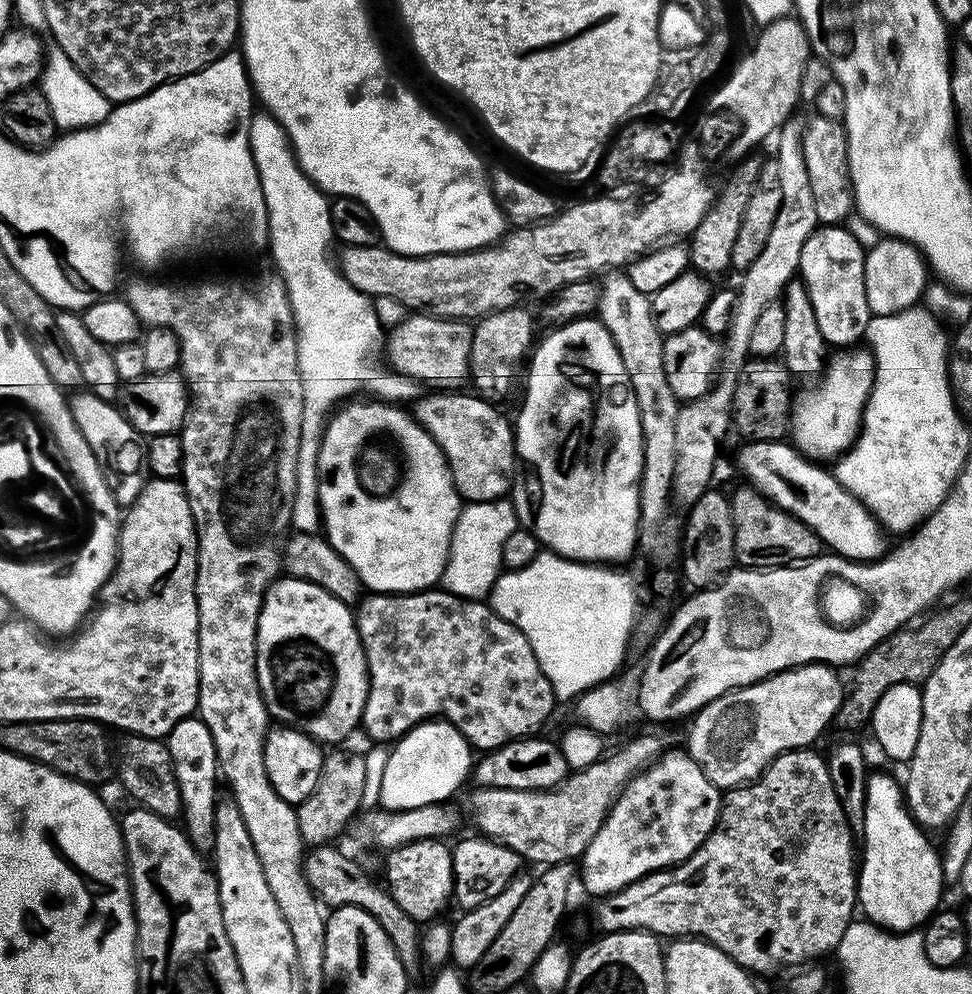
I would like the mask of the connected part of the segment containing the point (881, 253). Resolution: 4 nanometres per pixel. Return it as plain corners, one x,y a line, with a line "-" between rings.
880,238
876,245
865,251
864,273
866,302
873,316
889,316
917,307
930,283
930,269
918,249
895,238

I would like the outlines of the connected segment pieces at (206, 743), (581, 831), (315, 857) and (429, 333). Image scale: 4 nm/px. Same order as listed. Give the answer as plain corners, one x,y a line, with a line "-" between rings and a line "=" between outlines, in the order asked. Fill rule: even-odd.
193,714
187,716
182,722
178,722
178,726
174,726
174,730
170,730
170,734
166,737
166,743
168,745
168,753
172,759
172,773
174,774
176,785
180,791
180,806
182,809
182,817
184,816
182,824
188,833
188,839
196,845
197,849
211,849
212,838
216,834
216,806
218,803
216,780
218,784
218,773
220,771
220,763
216,757
214,738
199,715
=
636,736
629,744
622,745
617,752
609,751
603,758
594,761
589,768
573,771
557,788
541,788
539,792
531,792
477,787
476,792
469,794
468,804
472,807
472,816
476,819
477,826
481,828
477,829
485,837
505,844
525,861
533,860
540,864
539,866
576,862
581,859
594,834
598,833
625,784
653,761
659,760
665,748
664,740
660,736
=
333,845
313,847
306,855
303,862
303,871
306,881
313,892
319,896
321,903
328,908
342,905
358,905
368,913
386,931
398,954
402,966
410,974
422,966
420,958
420,928
396,902
389,893
380,885
376,886
363,868
344,853
334,849
=
408,314
386,336
387,363
393,372
399,372
410,380
421,385
427,384
460,384
469,379
470,350
472,349
472,328
463,320
443,320
437,316
423,314

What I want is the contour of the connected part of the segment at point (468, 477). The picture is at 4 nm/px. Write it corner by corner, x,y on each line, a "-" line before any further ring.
469,392
426,394
419,397
413,407
413,416
443,451
461,499
476,503
503,499
511,493
518,474
515,433
511,421
498,414
495,405

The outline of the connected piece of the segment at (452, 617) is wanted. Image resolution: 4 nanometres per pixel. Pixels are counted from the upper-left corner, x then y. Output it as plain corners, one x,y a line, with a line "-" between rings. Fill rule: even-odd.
425,590
403,594
378,592
368,594
368,597
365,595
359,601
354,615
356,629
364,647
364,657
368,663
368,697
364,703
362,728
368,731
368,736
372,739
370,740
372,742
395,742
405,732
415,728
418,724
424,723
429,718
443,718
466,737
473,749
491,750
500,748
503,744
509,744
512,740
522,740
539,733
541,731
539,728
547,722
552,707
557,707
558,701
554,690
550,686
546,674
542,674
542,666
538,666
538,658
534,658
534,650
530,650
530,642
526,642
526,634
522,634
522,630
518,630
510,622
506,622
506,618
498,615
493,610
491,603
484,600
467,600
461,596
455,596
453,592
443,590

